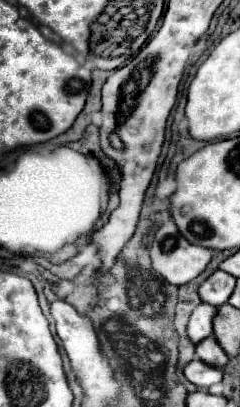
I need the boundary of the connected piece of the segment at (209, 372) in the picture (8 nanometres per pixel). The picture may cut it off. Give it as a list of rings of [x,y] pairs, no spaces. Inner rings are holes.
[[[193,359],[187,367],[185,367],[185,377],[195,383],[197,387],[209,387],[217,381],[223,379],[223,369],[221,367],[213,367],[213,365],[207,365],[205,361],[201,359]]]

